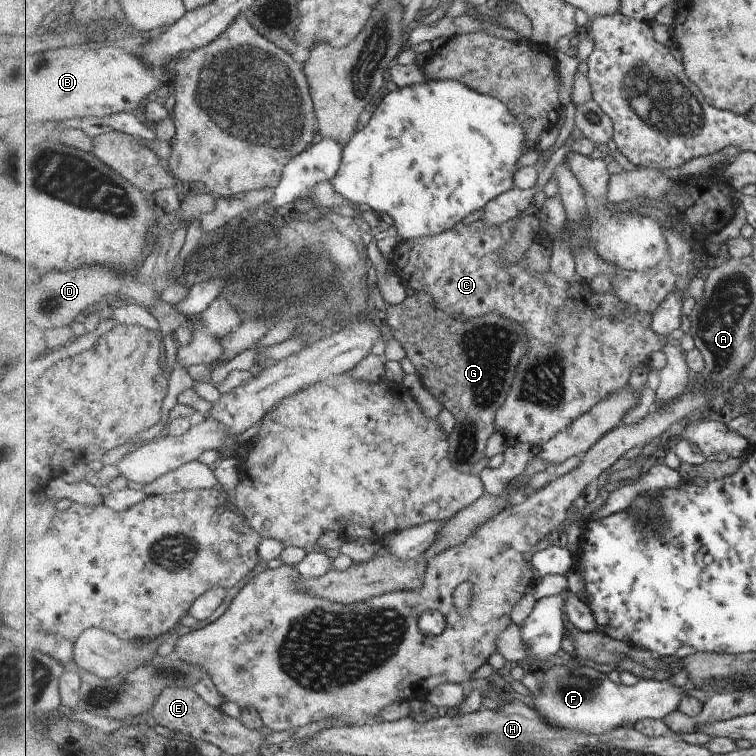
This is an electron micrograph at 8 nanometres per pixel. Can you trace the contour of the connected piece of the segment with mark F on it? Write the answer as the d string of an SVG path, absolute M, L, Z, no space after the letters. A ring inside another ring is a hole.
M571 661L567 666L552 666L538 673L542 694L535 697L533 704L548 723L560 729L575 729L586 733L601 734L623 725L633 725L641 719L664 719L680 708L687 689L702 687L693 683L675 686L668 677L658 676L635 685L617 686L606 675L607 670L594 663Z

